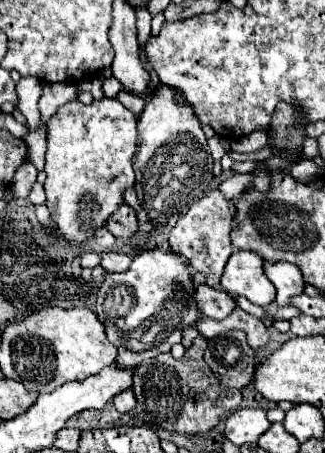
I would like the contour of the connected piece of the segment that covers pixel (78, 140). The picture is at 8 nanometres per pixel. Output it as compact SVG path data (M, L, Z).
M96 99L90 105L80 101L70 101L52 115L48 121L48 149L46 149L46 199L52 219L60 227L60 235L76 239L84 243L92 237L96 227L104 227L106 219L118 205L122 203L122 191L134 185L134 171L132 171L132 155L136 149L136 115L130 113L118 99Z

